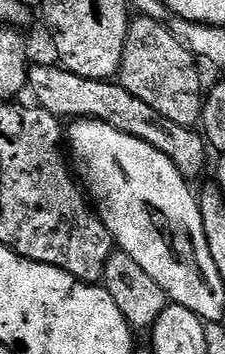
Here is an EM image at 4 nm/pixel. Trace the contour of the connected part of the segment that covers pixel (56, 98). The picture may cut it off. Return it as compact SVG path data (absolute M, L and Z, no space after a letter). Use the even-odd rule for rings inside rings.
M34 64L29 71L28 88L31 93L33 89L33 97L37 100L34 102L40 108L62 119L90 117L92 121L102 121L127 135L135 135L135 139L143 139L143 143L151 143L151 147L163 151L163 155L167 155L167 159L179 167L186 179L194 179L204 171L207 142L196 128L163 119L159 111L147 107L143 99L135 99L135 95L131 95L131 91L124 89L116 80L83 79L83 75L62 69L60 64L52 64Z

